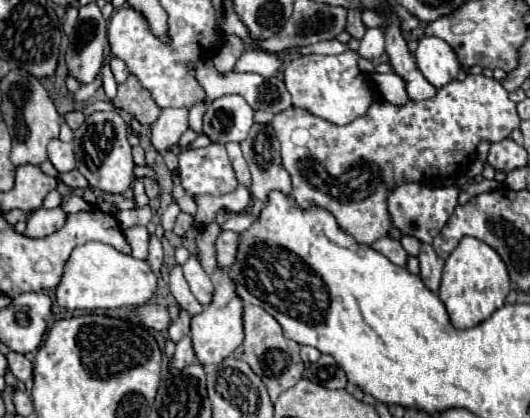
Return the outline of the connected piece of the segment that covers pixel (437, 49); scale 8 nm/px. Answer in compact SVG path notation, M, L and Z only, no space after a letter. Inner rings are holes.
M436 36L420 38L414 56L416 56L418 70L434 88L446 86L460 72L460 62L456 54L444 40Z

